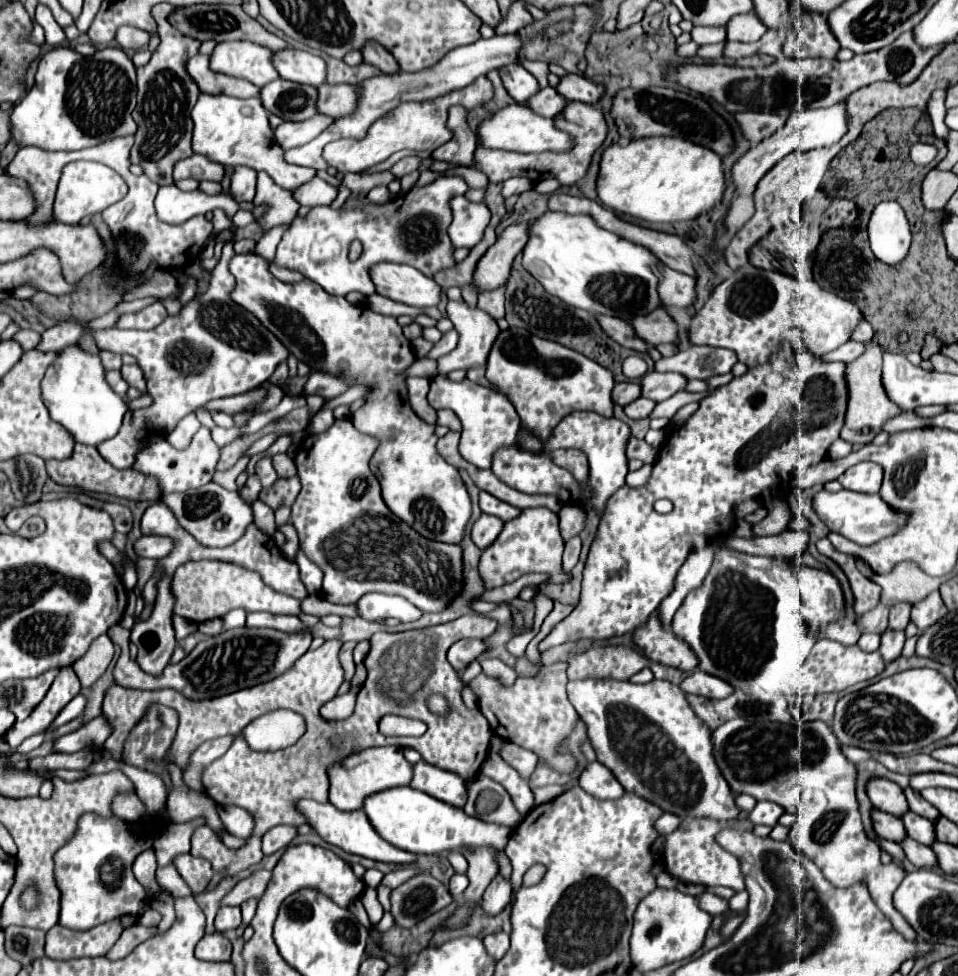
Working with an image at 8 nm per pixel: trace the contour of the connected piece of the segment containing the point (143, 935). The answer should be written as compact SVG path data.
M131 925L127 927L121 937L117 939L117 943L109 949L107 959L121 959L125 955L129 955L139 943L147 941L149 937L153 937L157 933L157 927L143 927L143 925Z

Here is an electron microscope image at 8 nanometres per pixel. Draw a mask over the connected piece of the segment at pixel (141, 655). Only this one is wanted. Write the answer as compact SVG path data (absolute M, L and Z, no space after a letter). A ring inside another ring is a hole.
M171 577L159 581L159 593L155 609L148 619L135 618L131 629L131 641L137 645L137 663L149 675L161 675L169 665L171 653L177 645L173 625L173 595L171 595Z

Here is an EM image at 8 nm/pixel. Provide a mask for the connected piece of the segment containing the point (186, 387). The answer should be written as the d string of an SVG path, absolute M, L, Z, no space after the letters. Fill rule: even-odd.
M225 243L207 291L195 295L177 315L169 315L155 329L131 331L111 327L93 333L99 349L119 355L129 353L137 359L147 379L147 391L153 397L151 407L127 411L121 431L97 447L101 457L115 469L129 469L133 465L141 443L145 443L145 435L149 435L149 431L145 431L145 419L153 419L153 423L157 423L157 435L167 437L185 415L197 411L211 399L239 395L259 387L271 377L275 367L289 357L289 351L269 329L229 299L229 291L235 287L235 279L229 271L233 255L233 245ZM183 349L187 349L187 355L199 353L199 361L193 363L197 369L195 373L183 373Z

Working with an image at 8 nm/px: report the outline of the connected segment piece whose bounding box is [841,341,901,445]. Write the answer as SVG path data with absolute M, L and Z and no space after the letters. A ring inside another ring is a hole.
M867 341L867 349L861 357L847 363L845 383L849 383L849 409L845 411L845 427L841 427L841 439L853 445L867 445L881 431L883 423L899 415L899 407L891 403L881 385L881 347L877 341Z

